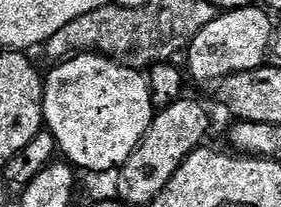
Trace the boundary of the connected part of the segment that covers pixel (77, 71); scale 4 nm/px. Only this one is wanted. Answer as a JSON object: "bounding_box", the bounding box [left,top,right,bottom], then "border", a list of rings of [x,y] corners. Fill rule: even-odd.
{"bounding_box":[43,54,157,174],"border":[[[77,54],[50,68],[51,75],[46,75],[43,84],[43,121],[55,138],[58,153],[80,171],[92,170],[95,174],[118,171],[133,156],[157,113],[151,105],[146,77],[136,67],[101,54]]]}

